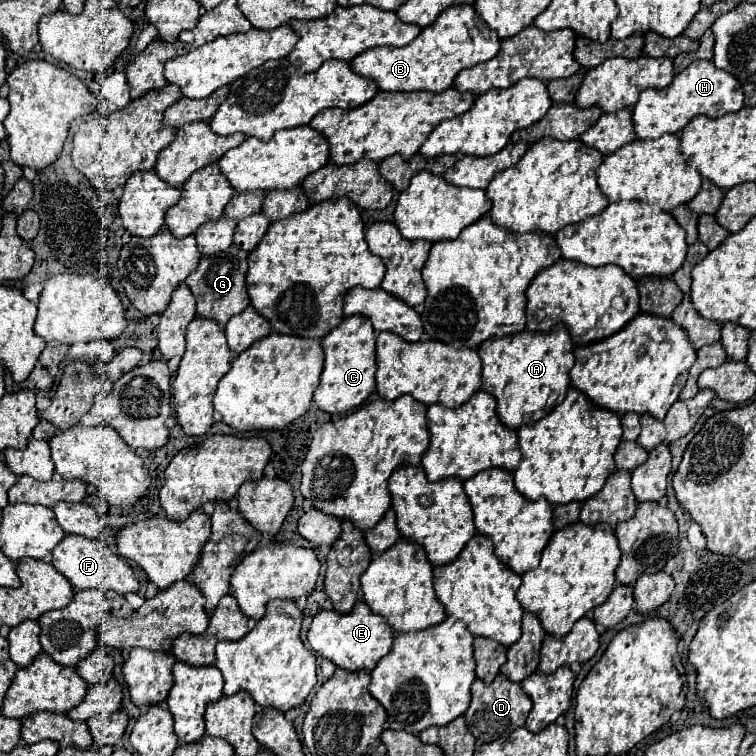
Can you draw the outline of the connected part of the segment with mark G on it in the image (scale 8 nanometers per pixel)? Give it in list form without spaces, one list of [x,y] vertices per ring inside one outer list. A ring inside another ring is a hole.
[[[236,245],[218,255],[200,259],[198,269],[186,279],[186,285],[196,297],[196,315],[202,319],[214,319],[220,323],[220,327],[224,327],[230,317],[242,313],[250,305],[246,293],[246,269],[248,269],[248,253],[240,251]]]

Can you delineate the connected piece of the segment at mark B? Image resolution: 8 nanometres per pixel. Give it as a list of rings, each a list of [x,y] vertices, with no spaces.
[[[456,5],[444,11],[430,27],[406,47],[374,47],[352,59],[350,67],[358,75],[372,79],[380,91],[432,91],[442,93],[452,87],[456,75],[462,69],[484,63],[500,51],[500,39],[496,31],[480,29],[480,15],[472,5]]]

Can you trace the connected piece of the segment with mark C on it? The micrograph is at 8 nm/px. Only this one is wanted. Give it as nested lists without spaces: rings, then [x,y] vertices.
[[[354,315],[344,319],[334,331],[322,339],[324,349],[324,371],[320,385],[314,391],[314,403],[326,413],[346,413],[360,407],[368,395],[376,389],[376,333],[368,317]]]

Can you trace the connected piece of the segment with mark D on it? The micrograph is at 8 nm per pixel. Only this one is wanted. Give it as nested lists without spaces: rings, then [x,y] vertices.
[[[500,673],[500,675],[496,675],[496,679],[490,685],[482,683],[480,679],[476,679],[472,683],[472,703],[470,703],[468,711],[464,713],[464,719],[466,719],[468,731],[472,731],[472,735],[476,739],[480,739],[484,743],[492,743],[496,739],[508,737],[514,729],[522,727],[530,709],[532,709],[532,701],[522,691],[520,683],[514,683]]]

